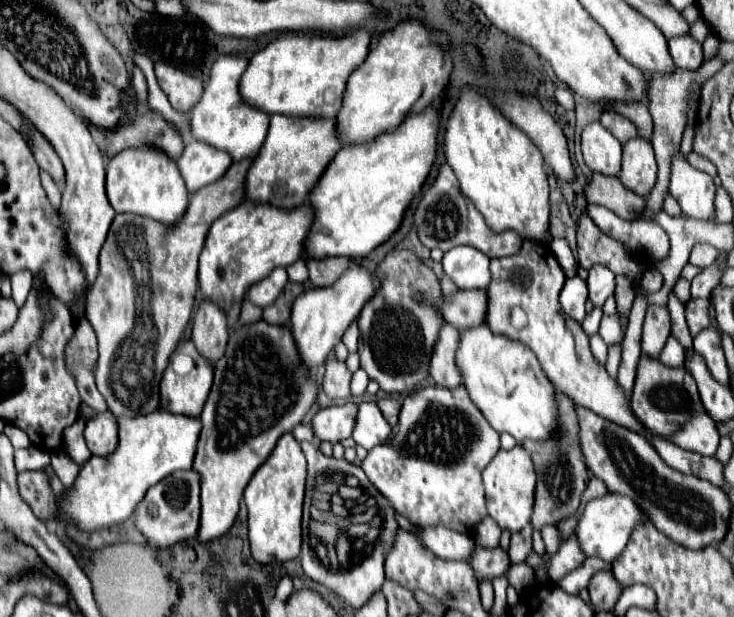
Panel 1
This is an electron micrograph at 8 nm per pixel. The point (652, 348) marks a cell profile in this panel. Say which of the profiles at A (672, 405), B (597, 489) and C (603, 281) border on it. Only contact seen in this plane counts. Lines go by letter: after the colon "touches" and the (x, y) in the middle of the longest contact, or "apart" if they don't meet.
A: touches (649, 355)
B: apart
C: apart

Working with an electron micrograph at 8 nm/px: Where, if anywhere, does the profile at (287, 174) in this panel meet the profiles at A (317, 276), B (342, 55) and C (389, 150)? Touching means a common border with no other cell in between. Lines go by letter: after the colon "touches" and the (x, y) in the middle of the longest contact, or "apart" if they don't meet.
A: apart
B: touches (301, 117)
C: touches (321, 175)

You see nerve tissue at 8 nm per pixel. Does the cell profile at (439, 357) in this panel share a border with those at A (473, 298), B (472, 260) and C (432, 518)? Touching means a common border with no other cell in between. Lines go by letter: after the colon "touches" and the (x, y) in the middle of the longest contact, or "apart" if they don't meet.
A: touches (454, 326)
B: apart
C: touches (448, 387)

